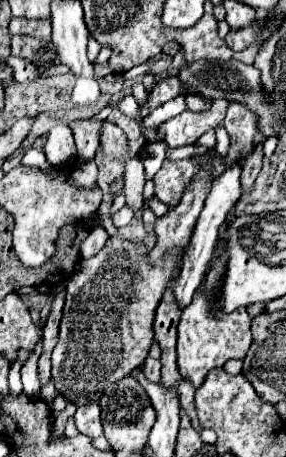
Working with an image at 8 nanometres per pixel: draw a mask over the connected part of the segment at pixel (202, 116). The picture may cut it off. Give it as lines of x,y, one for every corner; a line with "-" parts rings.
215,99
209,111
193,113
185,109
181,115
165,121
159,125
165,131
165,147
177,147
177,145
189,145
197,141
205,131
215,129
223,123
225,113
229,109
227,99

